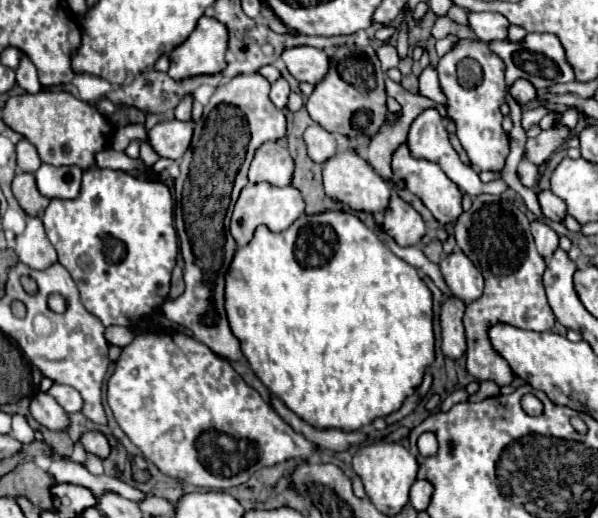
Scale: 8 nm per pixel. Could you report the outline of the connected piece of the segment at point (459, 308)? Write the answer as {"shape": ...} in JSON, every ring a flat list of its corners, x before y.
{"shape":[[450,296,442,304,440,312,440,324,442,324,442,350,448,358,456,360,466,352,466,336,464,336,464,326,462,326,462,316,464,316,466,304]]}

